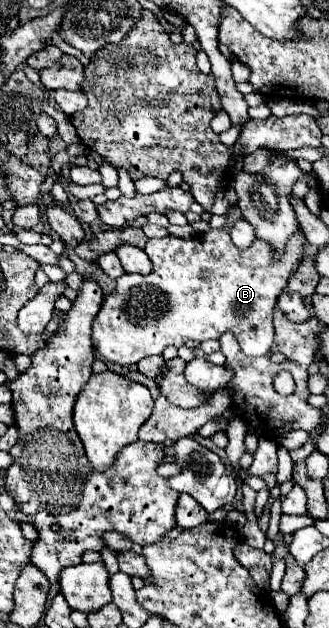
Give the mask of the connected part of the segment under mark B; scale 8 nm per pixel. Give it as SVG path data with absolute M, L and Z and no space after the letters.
M299 227L297 233L293 233L293 237L289 237L289 245L285 245L285 253L281 253L281 257L277 257L277 261L273 261L273 249L269 249L269 241L261 241L261 239L255 239L253 245L249 249L237 249L229 237L229 233L225 229L215 229L211 233L203 233L201 239L199 237L191 237L191 239L179 239L179 237L163 237L163 239L149 239L145 248L149 259L153 265L153 271L149 275L137 275L137 273L125 273L121 275L115 283L115 289L105 295L103 299L103 305L101 305L101 311L97 313L95 317L95 327L93 327L93 333L91 333L91 339L93 339L93 347L97 351L97 357L107 361L107 363L115 363L115 365L135 365L139 363L141 359L145 357L151 357L151 355L161 355L165 347L169 345L175 345L175 347L181 347L185 341L193 339L197 343L203 343L207 339L219 339L225 331L231 331L237 339L239 339L239 345L241 349L247 353L247 355L265 355L269 353L269 347L273 343L273 309L277 305L277 297L279 293L283 291L283 287L287 285L291 273L297 269L299 261L305 259L309 255L309 241L305 237L305 231Z

